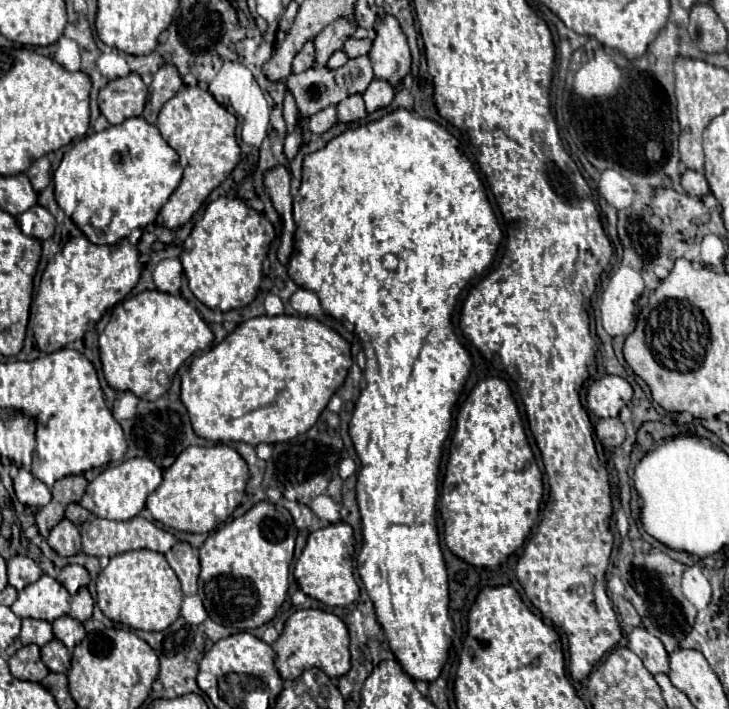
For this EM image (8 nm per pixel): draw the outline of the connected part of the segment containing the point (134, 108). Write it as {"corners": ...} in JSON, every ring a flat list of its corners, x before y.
{"corners":[[132,72,124,78,108,82,98,94,98,106,110,124,122,124,126,118,142,114,146,96,146,84]]}

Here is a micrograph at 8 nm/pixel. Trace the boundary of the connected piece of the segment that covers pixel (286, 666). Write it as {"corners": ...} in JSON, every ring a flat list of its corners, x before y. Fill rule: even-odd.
{"corners":[[296,610,284,624,280,638,272,644,276,654,275,667,284,680,296,680,308,668,320,668,330,678,340,678,350,670,346,624,322,610]]}

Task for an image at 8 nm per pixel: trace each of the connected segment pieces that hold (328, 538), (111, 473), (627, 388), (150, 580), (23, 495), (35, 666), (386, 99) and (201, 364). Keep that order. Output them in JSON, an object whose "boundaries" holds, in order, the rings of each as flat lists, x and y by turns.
{"boundaries":[[[336,522,312,532,308,536,306,548,302,550,294,566,294,578,298,580,300,590,326,606,348,606,354,600,358,600,360,588,352,576,352,554,354,538,352,528,346,522]],[[130,458,120,466,110,466,102,470,86,488,80,504,106,520,130,520,140,514,146,504,148,494,152,494,162,482,162,470,148,458]],[[620,376,596,380,586,394,588,410,600,418,614,418,632,400,632,386]],[[134,550,112,556,110,564,98,574,96,592,96,602,102,614,112,622,130,626,132,630,166,630,180,616,180,582,160,552]],[[20,470,18,476,14,478,14,490,18,500,24,506,34,506,34,508,42,508,50,502,50,488,46,484,42,484,40,480,36,480,28,470]],[[36,644,20,648,10,660,10,672,18,680,30,680,30,682,40,682,48,676,48,668,40,660,40,648]],[[374,80,362,96,366,102,366,112,370,114,370,112,390,106,390,102,394,100,394,88,384,80]],[[282,314,282,316,258,316,258,318,250,318,250,320,242,322,234,332,230,332,220,344,216,344,208,352,204,352,200,356,194,356,190,368,182,374,182,394,180,394,180,398,182,398,182,402,188,410,192,428,196,430,196,434,200,438,206,438,206,440,212,440,212,442,222,442,222,444,226,444,226,442,246,442,250,446,258,446,262,442,276,444,276,442,292,440,298,434,308,432,316,424,318,416,326,408,332,394,344,384,344,378,346,378,350,366,352,366,350,344,342,336,338,336,332,328,320,324,318,320,312,320,312,318,306,316,286,316,286,314]]]}

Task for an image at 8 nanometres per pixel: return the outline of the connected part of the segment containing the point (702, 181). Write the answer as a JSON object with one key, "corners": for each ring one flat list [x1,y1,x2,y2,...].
{"corners":[[686,170,686,172,682,174,682,188,684,188,690,196,696,196,696,198,704,198,704,196,710,192,704,172,694,172,694,170]]}

